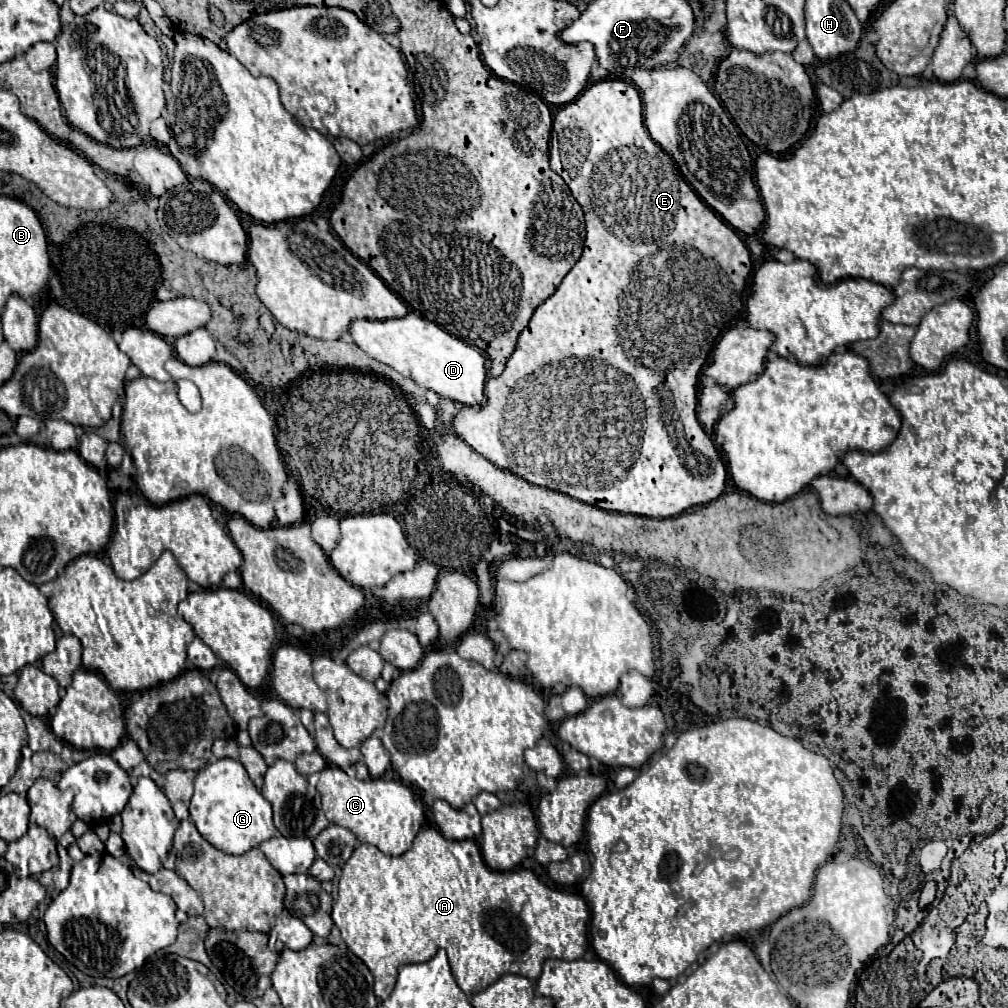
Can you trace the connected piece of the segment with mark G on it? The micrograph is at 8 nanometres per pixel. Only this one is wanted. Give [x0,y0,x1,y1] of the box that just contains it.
[189,759,279,855]

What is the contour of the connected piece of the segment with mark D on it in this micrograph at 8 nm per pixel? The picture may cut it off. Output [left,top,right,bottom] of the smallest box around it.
[351,313,487,407]

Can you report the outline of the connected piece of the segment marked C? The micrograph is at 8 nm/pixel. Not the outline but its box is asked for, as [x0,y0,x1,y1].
[295,751,423,857]

